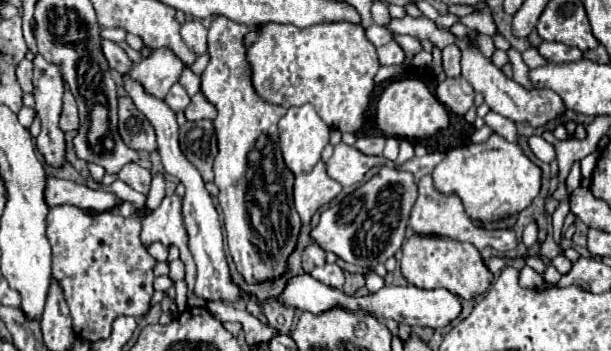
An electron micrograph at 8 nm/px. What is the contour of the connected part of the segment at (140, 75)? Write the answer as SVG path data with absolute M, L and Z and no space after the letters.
M154 50L150 58L144 58L140 64L136 64L130 72L130 78L140 82L144 92L164 100L170 86L178 82L180 72L186 66L172 56L170 50Z

